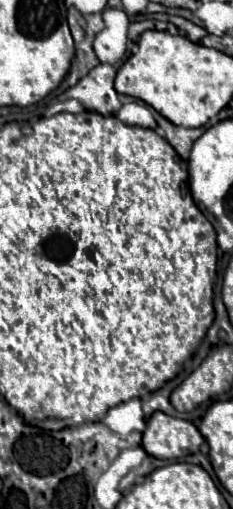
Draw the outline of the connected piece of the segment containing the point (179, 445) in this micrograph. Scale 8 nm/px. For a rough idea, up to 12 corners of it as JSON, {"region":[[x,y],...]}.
{"region":[[156,411],[142,447],[156,459],[196,453],[204,437],[190,421]]}

